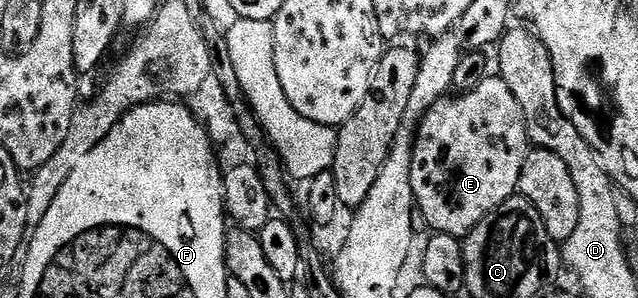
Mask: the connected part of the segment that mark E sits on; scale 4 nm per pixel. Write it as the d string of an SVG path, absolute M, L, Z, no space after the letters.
M499 75L486 76L477 87L467 93L442 97L440 101L436 101L429 108L427 115L421 118L413 139L413 158L411 159L411 167L409 168L409 178L411 179L413 199L416 208L419 210L420 220L422 217L430 225L428 228L433 233L446 233L458 239L464 238L488 213L495 211L509 197L514 196L518 192L521 184L523 163L525 162L525 156L529 152L531 152L531 142L529 140L525 116L523 115L523 107L519 107L515 95L511 95L511 87L507 87L507 83Z

